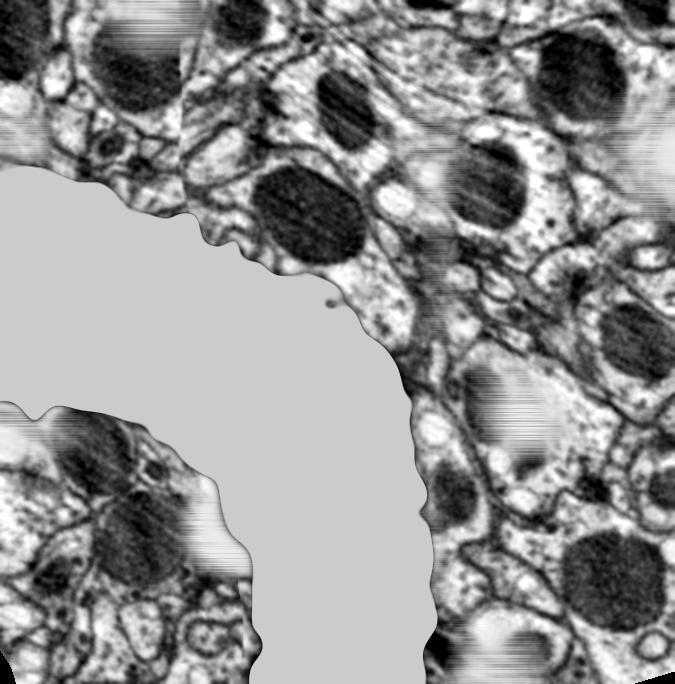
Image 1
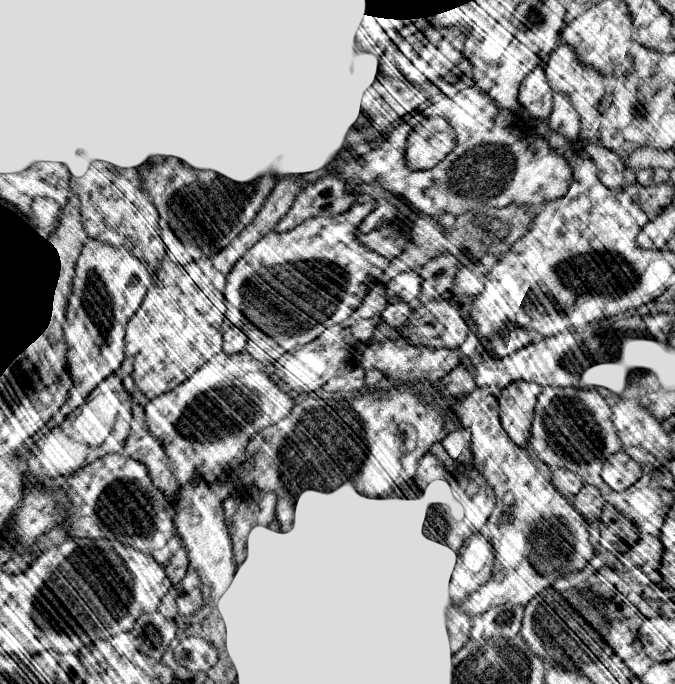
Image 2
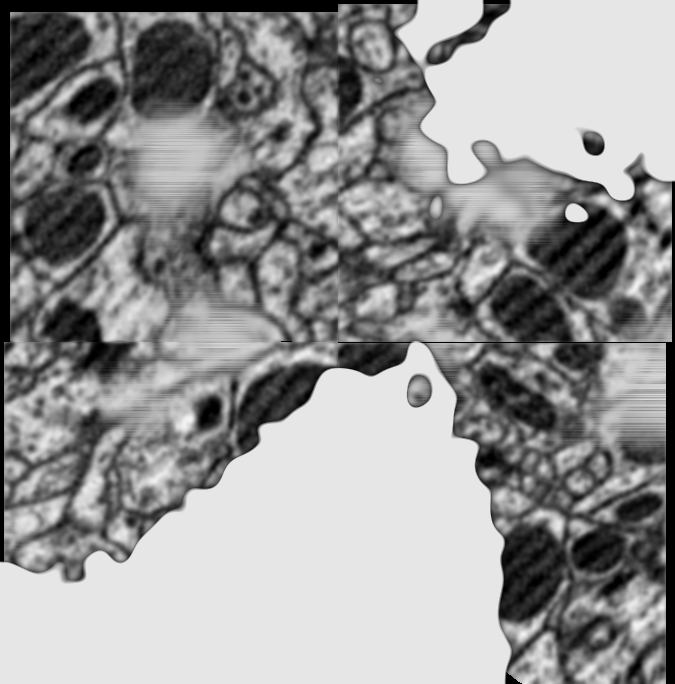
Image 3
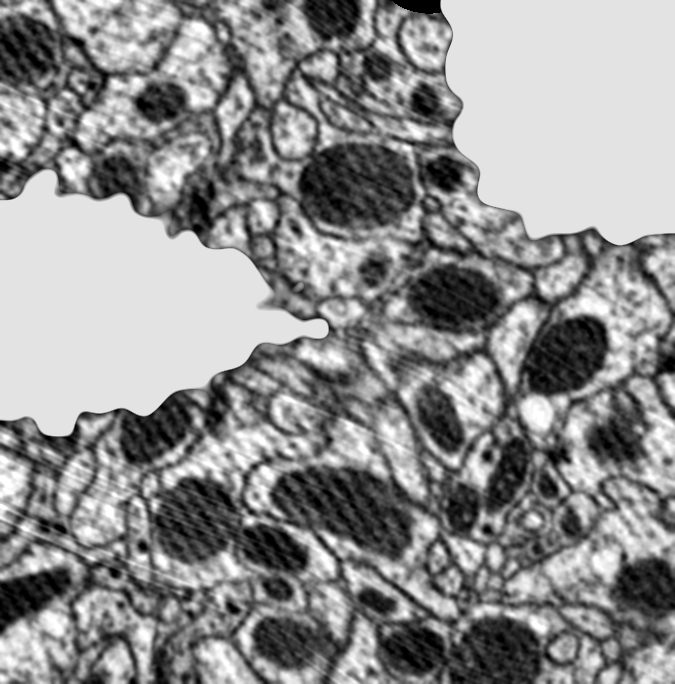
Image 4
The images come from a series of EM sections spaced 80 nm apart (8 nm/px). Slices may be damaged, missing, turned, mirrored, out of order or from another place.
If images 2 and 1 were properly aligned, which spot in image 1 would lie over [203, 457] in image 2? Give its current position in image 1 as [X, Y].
[298, 99]

